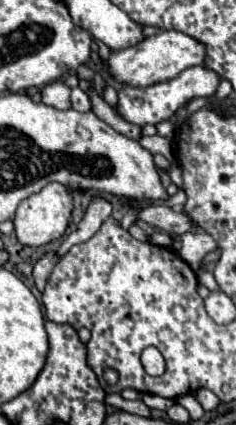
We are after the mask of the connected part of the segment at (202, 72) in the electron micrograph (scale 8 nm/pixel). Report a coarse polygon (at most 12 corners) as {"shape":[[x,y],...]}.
{"shape":[[189,67],[145,89],[123,85],[115,111],[129,123],[167,121],[211,97],[219,75]]}

